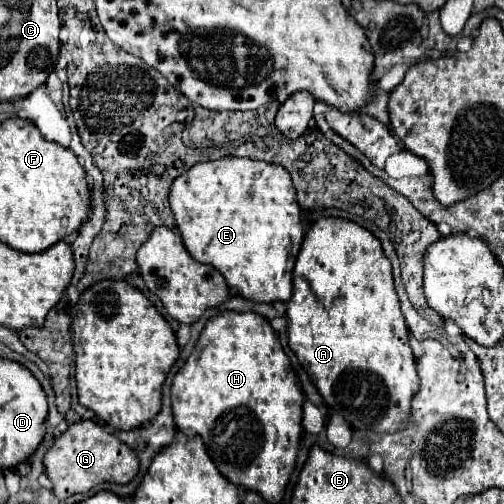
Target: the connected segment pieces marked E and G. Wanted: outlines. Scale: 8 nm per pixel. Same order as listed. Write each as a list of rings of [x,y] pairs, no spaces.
[[[226,156],[214,162],[192,166],[190,172],[178,176],[168,196],[176,230],[180,232],[190,256],[202,264],[212,264],[240,296],[254,302],[286,302],[292,296],[292,270],[304,230],[300,224],[300,206],[288,172],[274,162]]]
[[[80,420],[54,438],[44,456],[44,470],[54,486],[54,496],[62,500],[74,492],[88,492],[100,482],[130,482],[138,472],[138,458],[124,442],[120,442],[114,434],[108,434],[98,422]]]

